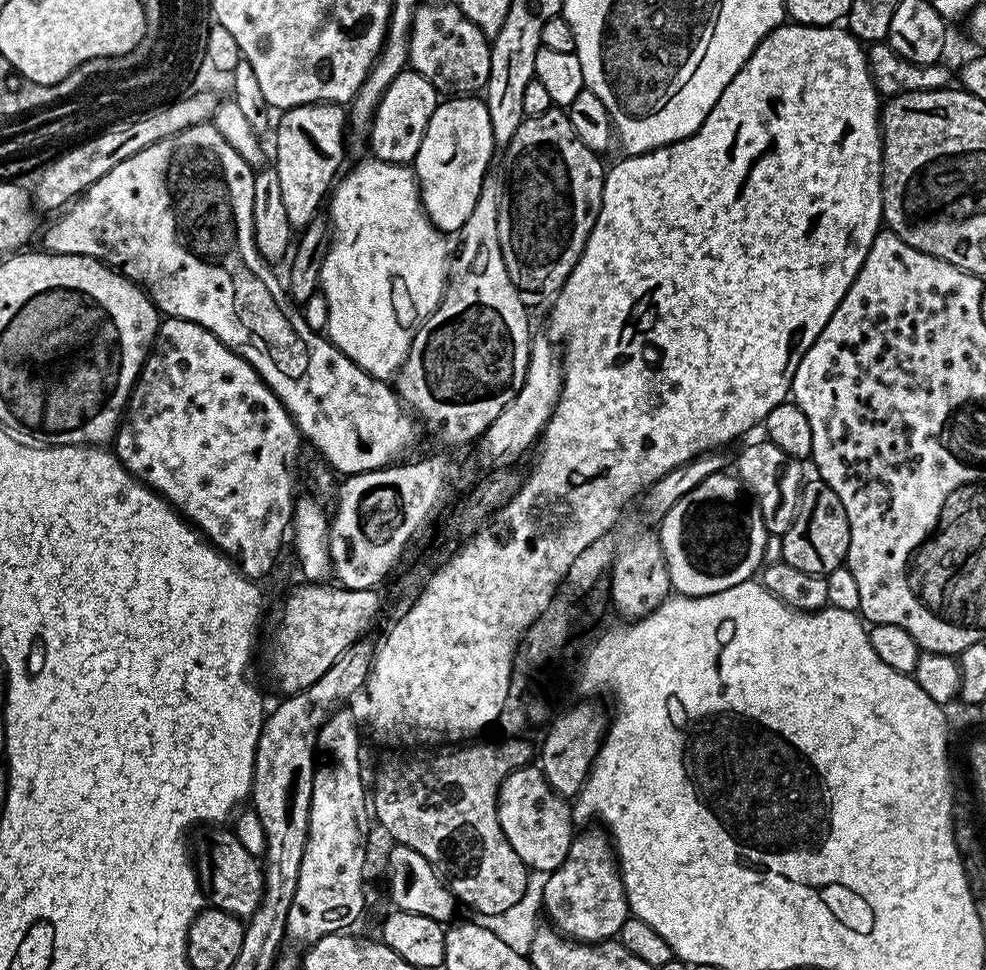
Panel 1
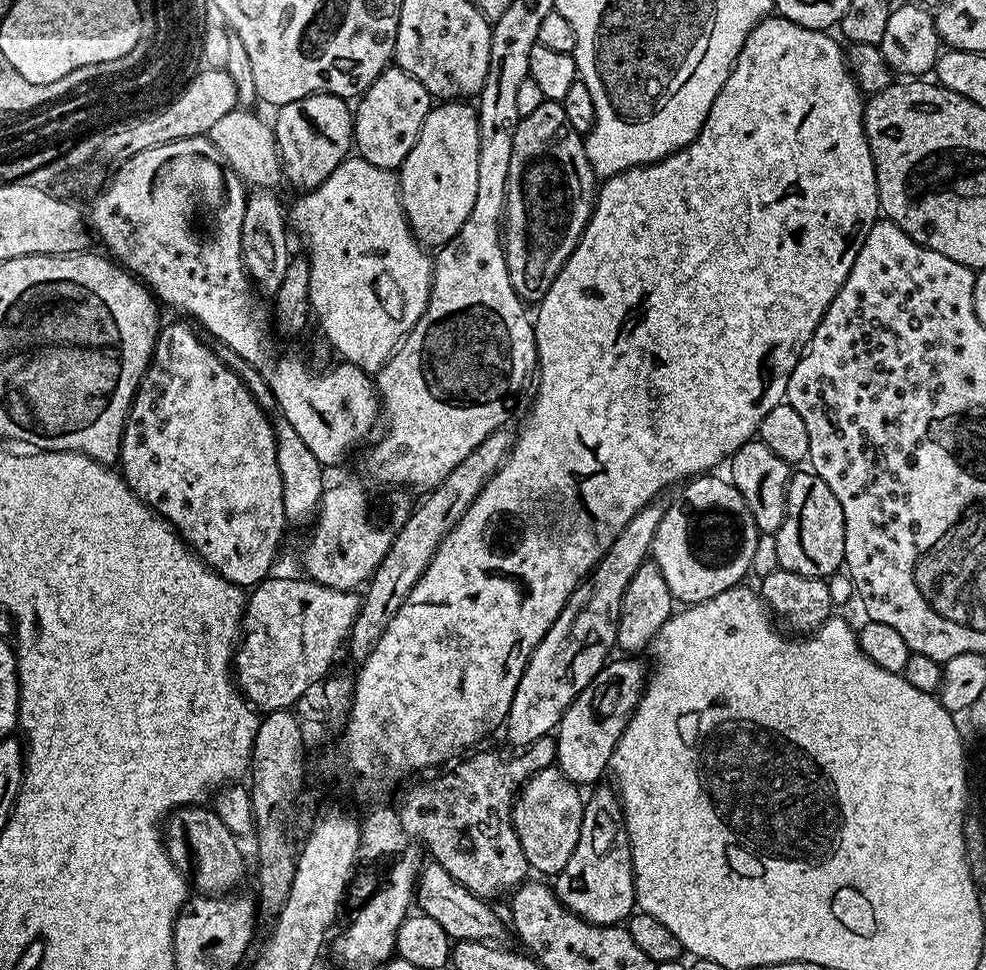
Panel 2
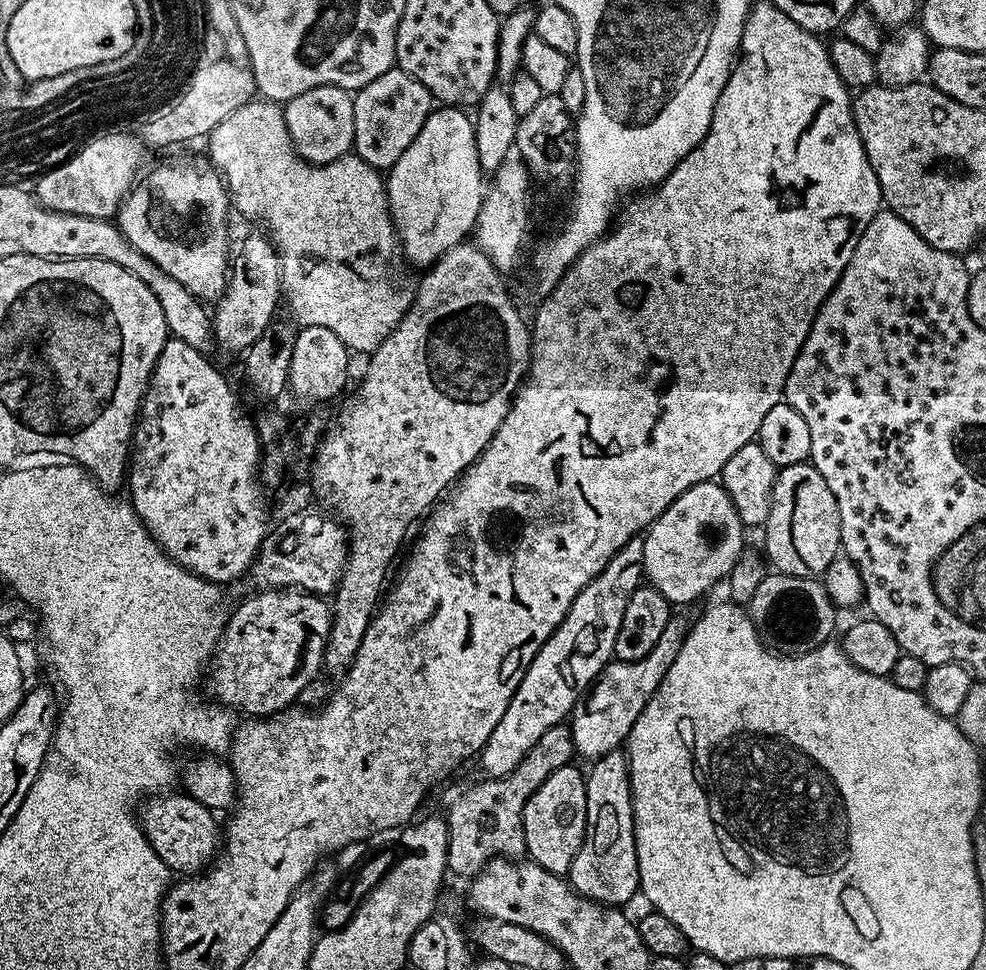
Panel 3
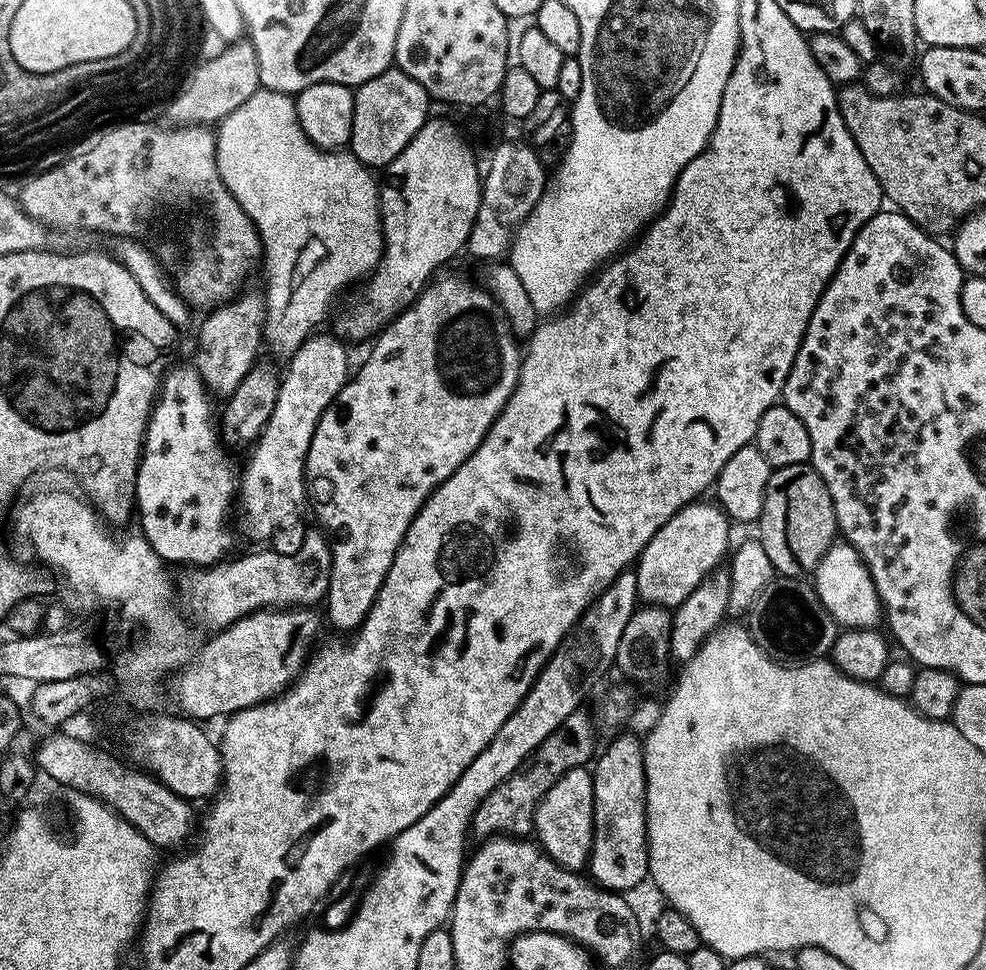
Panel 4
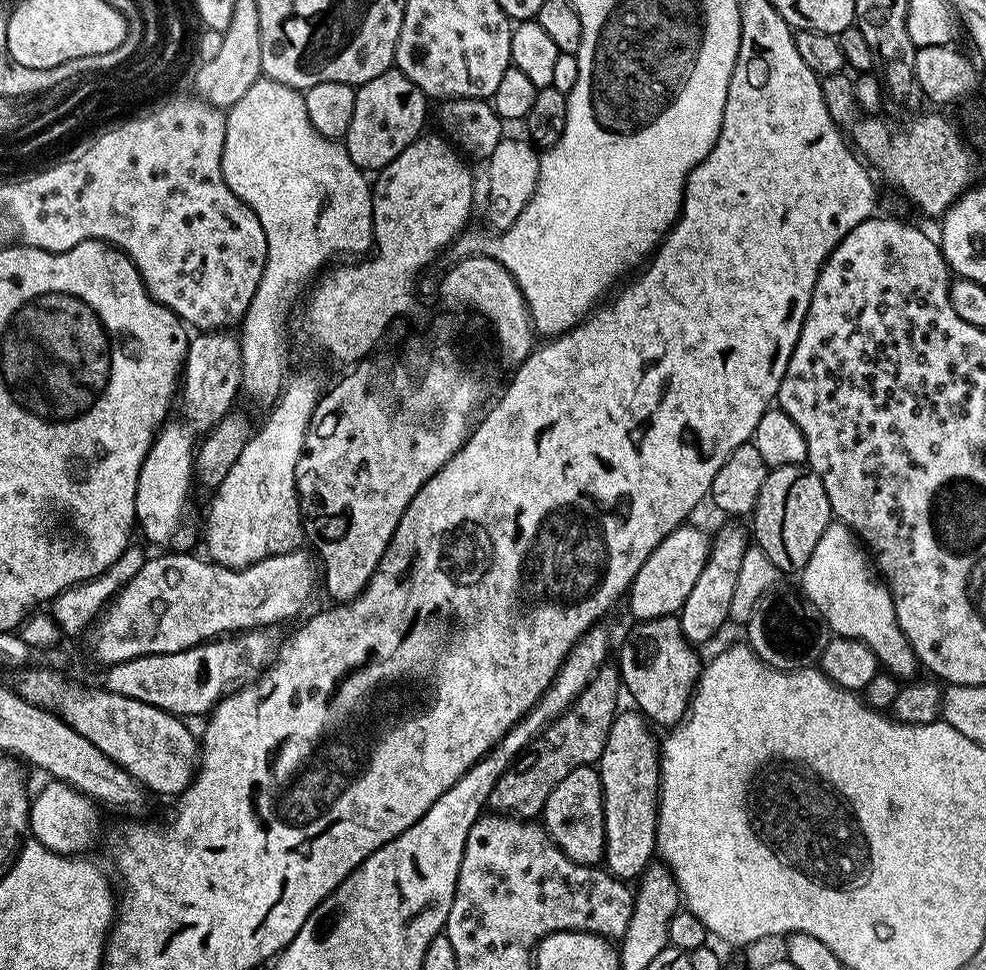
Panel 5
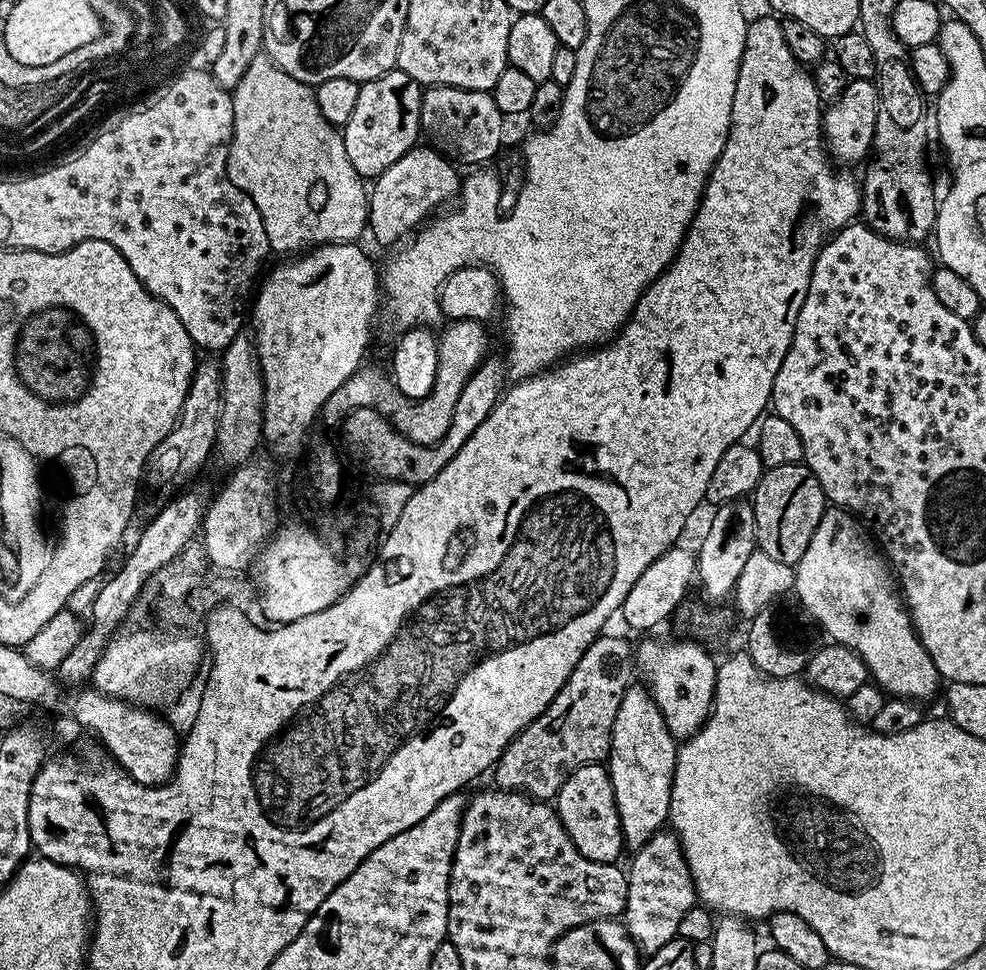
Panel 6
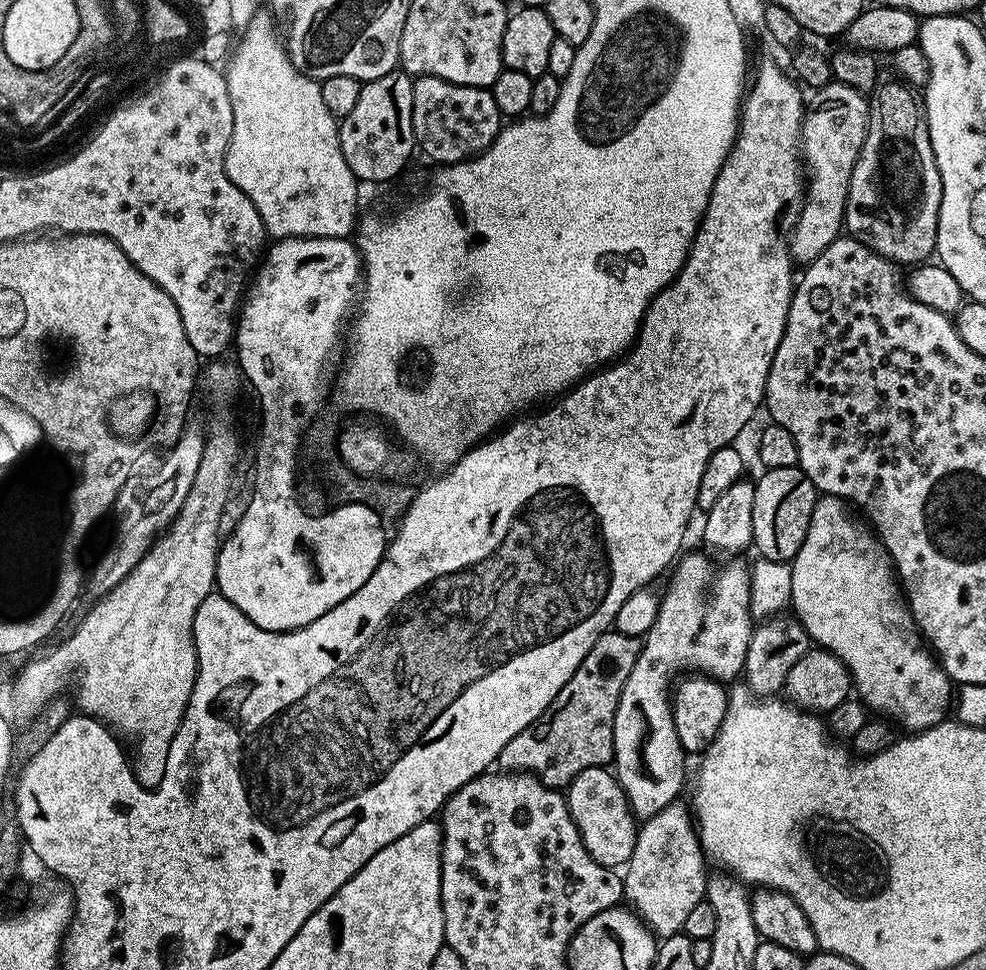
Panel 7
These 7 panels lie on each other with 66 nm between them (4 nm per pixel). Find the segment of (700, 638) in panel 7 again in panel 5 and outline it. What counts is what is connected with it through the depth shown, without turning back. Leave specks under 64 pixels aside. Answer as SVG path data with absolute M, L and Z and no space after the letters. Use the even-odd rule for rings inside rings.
M621 711L617 715L598 761L604 791L602 864L610 875L625 882L641 877L653 861L656 852L656 808L660 804L658 740L652 737L653 729L646 723L645 717L639 711L631 711Z

